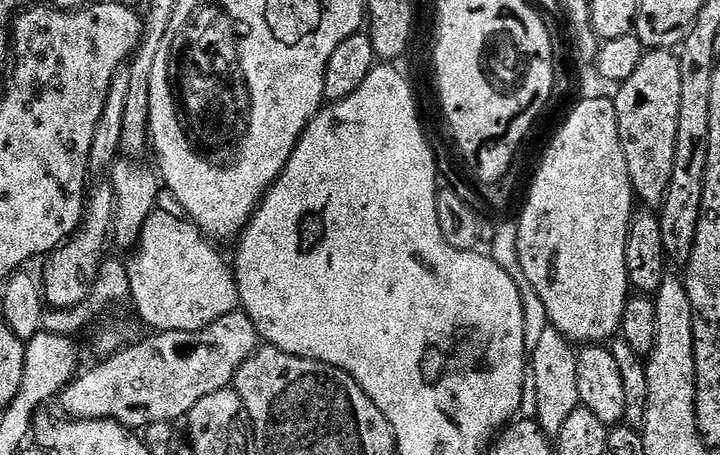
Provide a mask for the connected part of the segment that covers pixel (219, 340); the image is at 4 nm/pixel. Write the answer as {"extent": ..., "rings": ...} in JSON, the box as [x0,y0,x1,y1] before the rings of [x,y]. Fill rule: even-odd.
{"extent":[59,310,261,430],"rings":[[[243,310],[228,313],[197,332],[156,332],[148,335],[145,340],[129,343],[113,356],[101,359],[97,368],[81,371],[60,392],[59,411],[74,420],[113,420],[133,430],[148,428],[151,424],[168,424],[171,420],[183,421],[188,412],[202,402],[202,398],[229,387],[235,381],[242,362],[255,354],[261,343],[254,322],[250,322]]]}

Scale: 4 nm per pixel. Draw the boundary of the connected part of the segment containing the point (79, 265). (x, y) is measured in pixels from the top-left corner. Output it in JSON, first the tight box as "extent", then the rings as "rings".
{"extent":[42,182,115,309],"rings":[[[103,182],[93,192],[91,189],[86,196],[84,218],[76,229],[75,236],[47,257],[44,280],[42,276],[42,295],[53,309],[74,308],[84,303],[92,293],[92,284],[96,281],[96,275],[106,256],[104,247],[109,247],[110,244],[115,204],[115,191],[110,183]]]}

